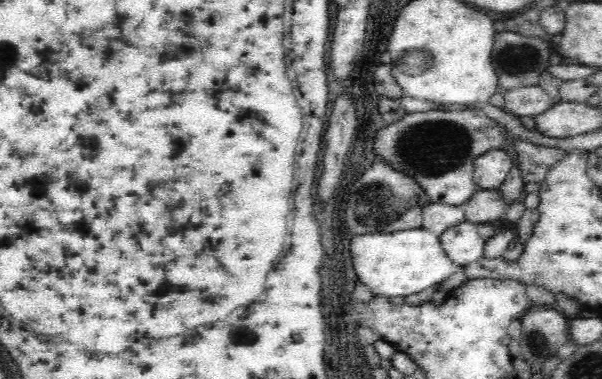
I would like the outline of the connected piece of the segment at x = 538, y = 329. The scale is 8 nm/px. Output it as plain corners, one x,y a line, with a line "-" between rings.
526,305
519,315
521,357
528,363
544,361
556,354
564,343
571,341
570,321
572,317
553,305

